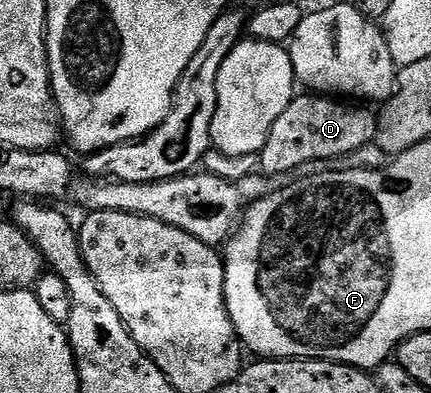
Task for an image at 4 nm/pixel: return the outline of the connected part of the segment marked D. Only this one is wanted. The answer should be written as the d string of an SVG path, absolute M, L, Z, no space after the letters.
M325 94L295 95L288 110L276 118L268 134L268 142L262 147L261 171L270 176L282 176L301 164L310 164L313 160L334 160L364 147L368 142L370 144L377 134L379 117L366 108L369 107L343 102Z

